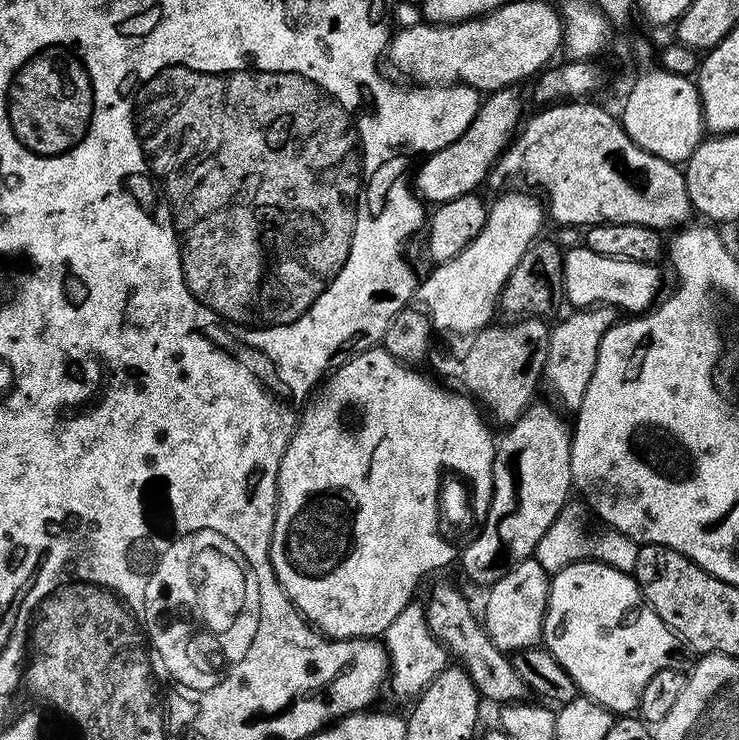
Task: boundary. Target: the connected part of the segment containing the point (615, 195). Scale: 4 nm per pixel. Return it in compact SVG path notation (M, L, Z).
M572 98L541 107L536 110L540 112L532 117L529 115L489 172L487 187L504 190L511 185L508 184L511 180L521 180L524 183L521 185L541 188L547 215L551 219L553 216L560 224L637 224L657 230L685 227L691 221L688 219L694 216L694 209L683 171L675 163L664 161L637 146L624 132L621 121L615 115L612 117L600 104L588 102L584 98Z

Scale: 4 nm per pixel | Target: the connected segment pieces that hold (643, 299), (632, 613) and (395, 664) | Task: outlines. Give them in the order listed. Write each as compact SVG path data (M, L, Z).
M587 246L567 249L564 252L564 300L572 303L571 307L576 310L611 306L617 310L625 308L628 314L647 313L661 295L660 272L656 267L655 263L606 258L606 254L594 254Z
M580 558L577 564L568 564L560 573L551 577L548 586L548 608L544 611L543 647L548 649L570 678L574 678L577 689L594 702L598 702L613 714L632 714L637 711L644 687L659 672L673 668L681 674L690 668L690 649L677 636L674 629L666 626L654 610L645 605L644 595L636 585L635 575L618 570L599 560Z
M413 602L405 606L402 614L390 622L385 630L382 643L388 652L388 666L390 669L390 688L396 696L419 697L426 686L443 668L449 667L450 653L435 636L432 635L428 619L424 613L424 604Z

